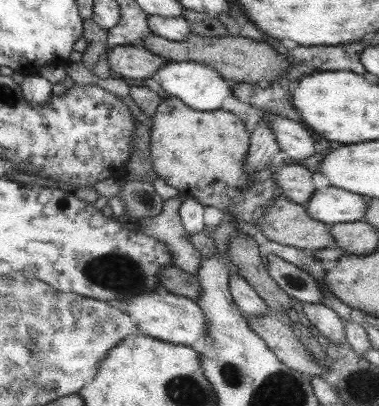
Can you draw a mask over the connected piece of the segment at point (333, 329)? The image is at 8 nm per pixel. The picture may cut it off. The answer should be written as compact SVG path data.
M304 304L303 311L310 325L330 343L345 343L344 327L340 317L322 304Z

